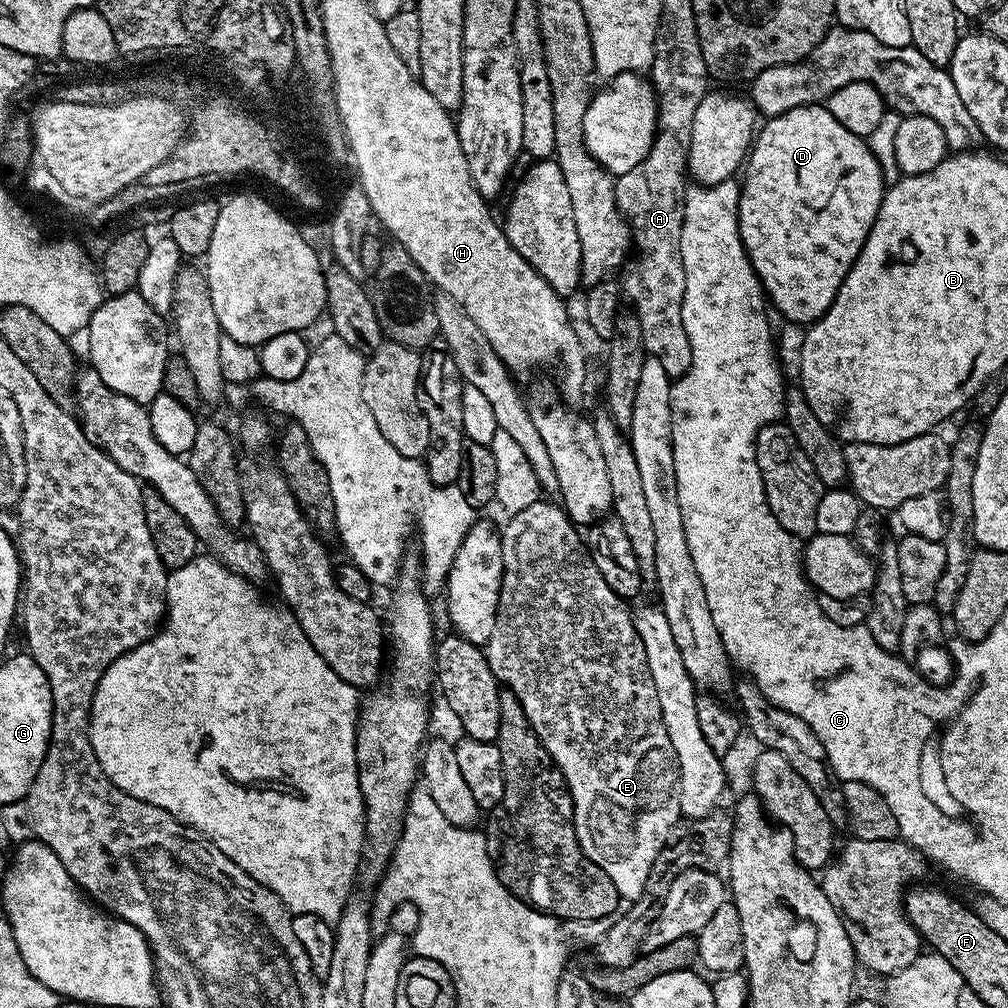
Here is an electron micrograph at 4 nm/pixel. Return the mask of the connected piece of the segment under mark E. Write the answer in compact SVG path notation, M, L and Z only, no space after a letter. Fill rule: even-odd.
M547 499L535 500L526 510L518 510L507 517L508 525L500 532L502 542L502 586L496 607L494 634L490 634L486 645L488 665L497 681L507 691L512 692L522 702L522 710L526 710L526 718L530 718L530 726L534 734L546 746L552 755L552 761L562 770L564 780L572 795L572 822L576 825L576 837L590 862L602 866L614 882L620 896L637 900L644 893L646 878L650 878L650 866L654 866L654 858L668 841L670 830L679 824L680 815L680 767L674 754L674 746L670 746L668 727L662 718L662 706L658 702L658 690L654 686L654 678L648 669L646 650L640 641L633 613L628 612L625 601L610 586L606 586L606 578L598 570L592 560L592 553L586 547L582 536L579 536L577 525L564 513L559 503L547 504Z

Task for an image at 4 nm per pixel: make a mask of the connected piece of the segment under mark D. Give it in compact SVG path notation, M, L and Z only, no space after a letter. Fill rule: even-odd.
M807 104L794 110L786 110L786 114L765 119L762 127L757 131L752 147L746 157L746 167L743 169L742 183L740 184L740 201L738 202L738 230L742 238L742 246L750 258L756 277L760 280L760 286L764 295L781 312L782 315L796 326L811 326L820 320L826 310L834 302L846 274L854 266L866 238L870 234L870 226L874 226L874 218L882 206L882 198L886 191L886 185L882 178L882 170L874 158L874 154L868 148L868 141L863 136L856 136L834 114L828 112L827 107L820 104Z

